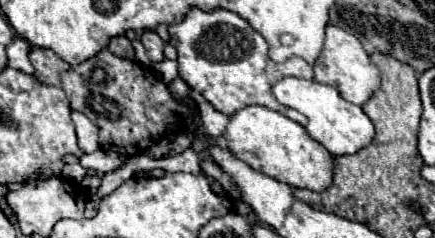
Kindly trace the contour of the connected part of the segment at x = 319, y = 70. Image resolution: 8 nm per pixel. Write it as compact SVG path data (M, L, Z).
M328 26L324 48L322 48L318 60L314 62L314 80L336 88L344 100L360 106L380 86L380 72L370 62L370 56L364 52L364 48L356 36L352 36L350 32L338 28L338 26Z

